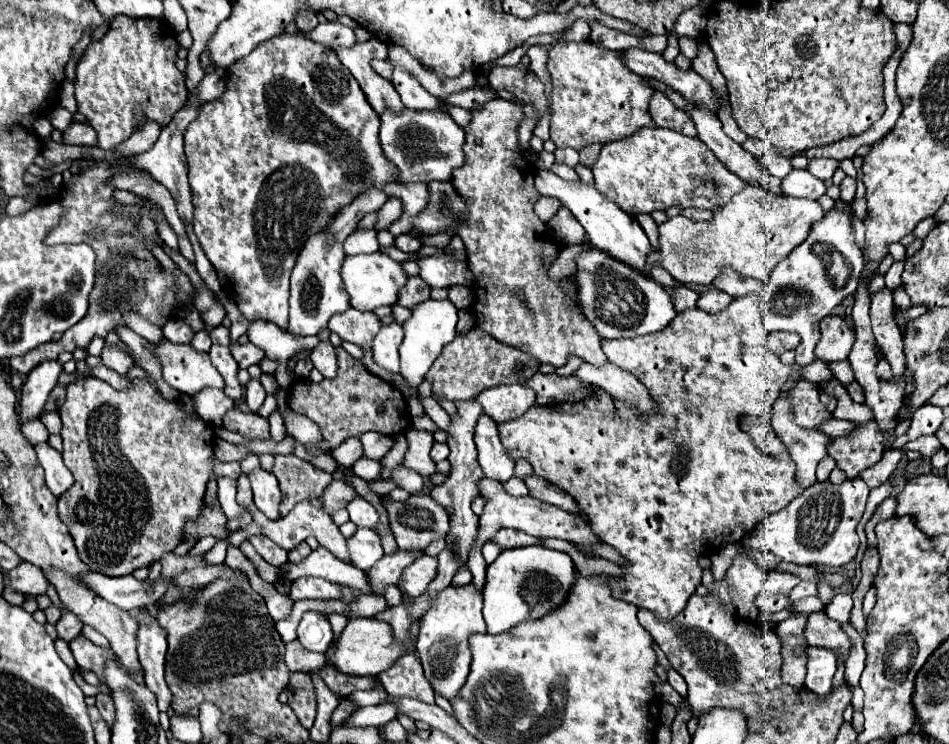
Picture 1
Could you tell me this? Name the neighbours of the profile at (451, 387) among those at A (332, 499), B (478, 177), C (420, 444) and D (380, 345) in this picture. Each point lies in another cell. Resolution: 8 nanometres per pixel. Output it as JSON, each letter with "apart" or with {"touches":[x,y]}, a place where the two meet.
{"A":"apart","B":{"touches":[507,344]},"C":"apart","D":"apart"}

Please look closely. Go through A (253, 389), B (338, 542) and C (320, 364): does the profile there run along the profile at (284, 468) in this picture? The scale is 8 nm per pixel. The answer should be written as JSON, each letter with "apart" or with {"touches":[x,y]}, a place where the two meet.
{"A":"apart","B":{"touches":[295,505]},"C":"apart"}

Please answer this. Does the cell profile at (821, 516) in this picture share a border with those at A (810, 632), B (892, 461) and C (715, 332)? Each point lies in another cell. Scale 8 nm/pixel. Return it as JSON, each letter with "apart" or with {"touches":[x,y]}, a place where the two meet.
{"A":"apart","B":{"touches":[864,481]},"C":{"touches":[789,502]}}

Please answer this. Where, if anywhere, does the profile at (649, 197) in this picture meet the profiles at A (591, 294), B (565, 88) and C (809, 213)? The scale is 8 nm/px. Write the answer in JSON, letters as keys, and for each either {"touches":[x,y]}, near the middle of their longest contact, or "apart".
{"A":"apart","B":{"touches":[628,135]},"C":{"touches":[732,195]}}

